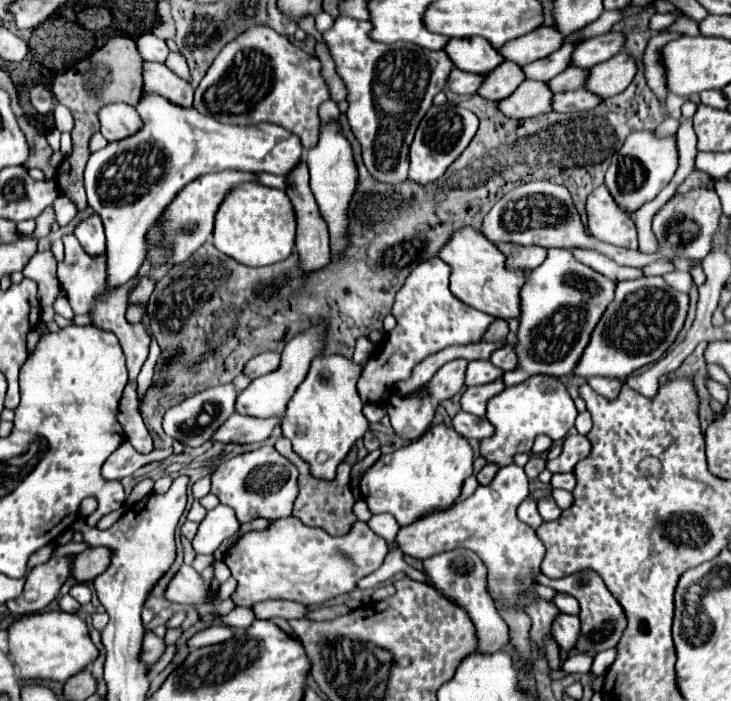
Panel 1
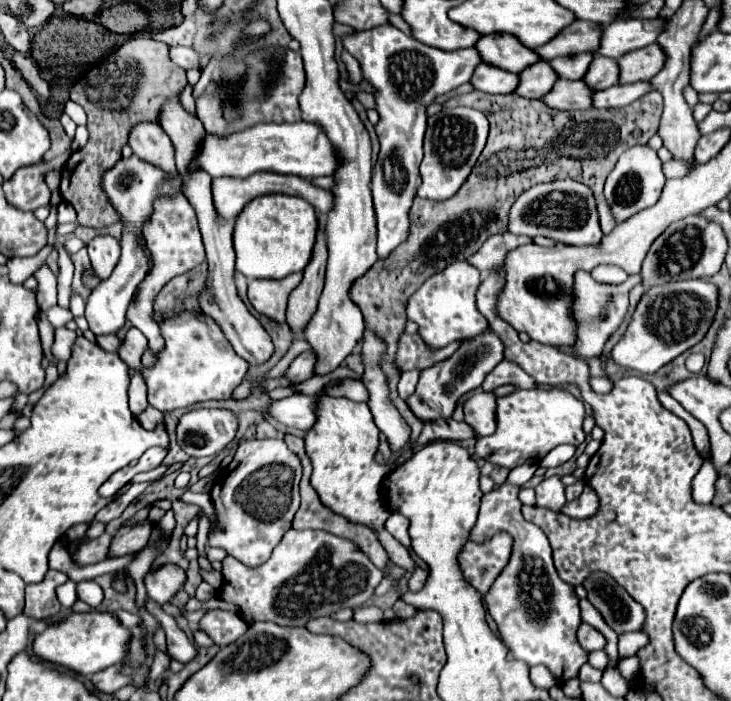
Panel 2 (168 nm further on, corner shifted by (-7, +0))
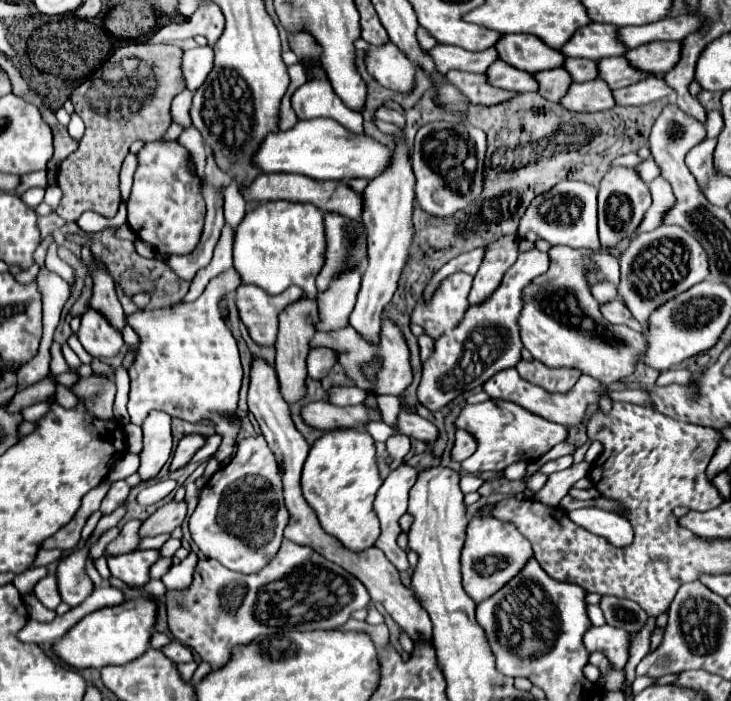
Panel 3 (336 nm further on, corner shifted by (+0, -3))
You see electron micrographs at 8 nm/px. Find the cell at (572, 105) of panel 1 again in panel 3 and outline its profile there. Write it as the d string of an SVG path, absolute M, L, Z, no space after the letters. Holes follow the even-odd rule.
M644 79L640 83L634 83L632 87L614 91L618 105L646 105L662 97L670 97L672 93L672 87L668 87L662 79Z

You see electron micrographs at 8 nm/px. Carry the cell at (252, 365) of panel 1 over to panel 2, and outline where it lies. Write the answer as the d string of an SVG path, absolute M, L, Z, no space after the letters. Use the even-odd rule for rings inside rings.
M301 352L287 368L285 378L291 382L303 382L313 376L313 364L315 364L315 354L313 352Z

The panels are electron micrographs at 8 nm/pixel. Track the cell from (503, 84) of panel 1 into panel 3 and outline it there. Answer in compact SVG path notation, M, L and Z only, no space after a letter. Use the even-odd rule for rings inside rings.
M552 69L552 71L540 71L536 73L536 79L540 79L540 95L544 95L548 101L560 101L570 85L572 85L572 77L566 69Z

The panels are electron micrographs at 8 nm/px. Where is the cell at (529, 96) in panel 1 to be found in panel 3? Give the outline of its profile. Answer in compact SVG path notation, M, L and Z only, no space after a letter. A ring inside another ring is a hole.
M602 79L572 83L572 91L568 91L568 95L560 103L572 111L604 111L616 105L612 89Z

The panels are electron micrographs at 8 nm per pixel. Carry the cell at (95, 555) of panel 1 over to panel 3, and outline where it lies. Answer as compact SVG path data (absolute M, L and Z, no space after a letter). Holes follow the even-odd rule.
M170 501L160 507L154 515L144 521L144 537L154 537L160 533L172 533L186 519L186 501Z

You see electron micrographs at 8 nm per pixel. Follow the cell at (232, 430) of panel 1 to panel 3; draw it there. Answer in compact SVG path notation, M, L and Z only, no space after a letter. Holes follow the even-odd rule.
M310 403L302 409L302 417L308 425L330 431L336 427L364 427L370 421L380 421L380 413L368 405L354 407L336 407L332 403Z

